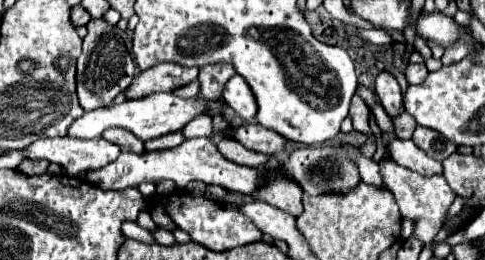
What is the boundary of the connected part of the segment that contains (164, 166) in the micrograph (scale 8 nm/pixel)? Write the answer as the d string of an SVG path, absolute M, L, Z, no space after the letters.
M190 138L184 140L180 146L170 148L170 150L156 150L156 152L144 152L144 154L120 154L118 160L110 162L108 166L96 170L96 172L86 172L86 182L96 184L96 188L104 190L124 190L124 188L138 188L142 182L152 182L158 184L162 180L172 180L178 188L186 188L190 180L200 180L204 184L218 184L228 190L236 190L242 194L252 194L260 182L262 176L248 166L240 166L236 162L226 160L214 142L208 138Z

